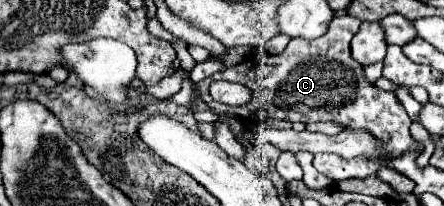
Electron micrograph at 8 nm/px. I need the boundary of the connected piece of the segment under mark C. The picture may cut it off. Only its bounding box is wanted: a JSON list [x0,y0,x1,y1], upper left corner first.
[196,16,422,182]

